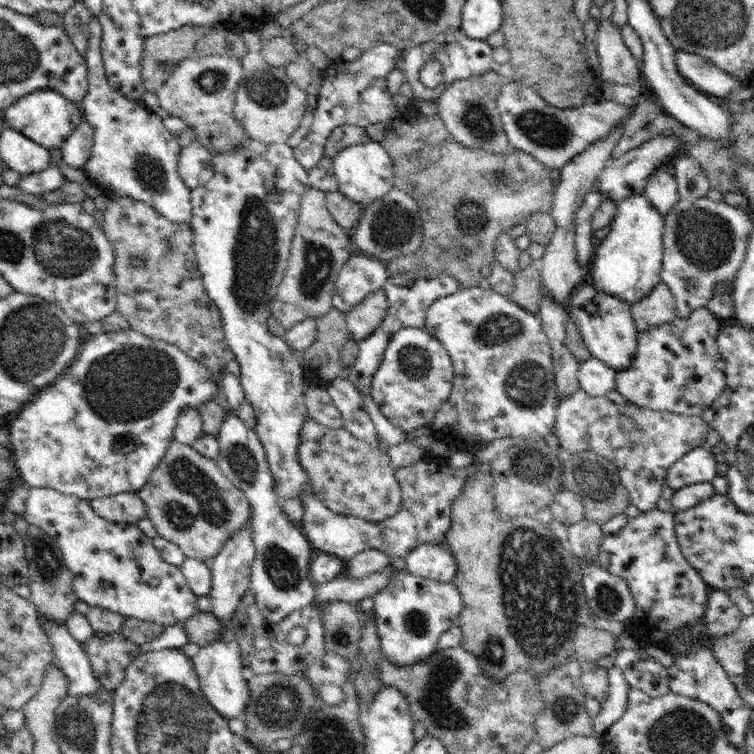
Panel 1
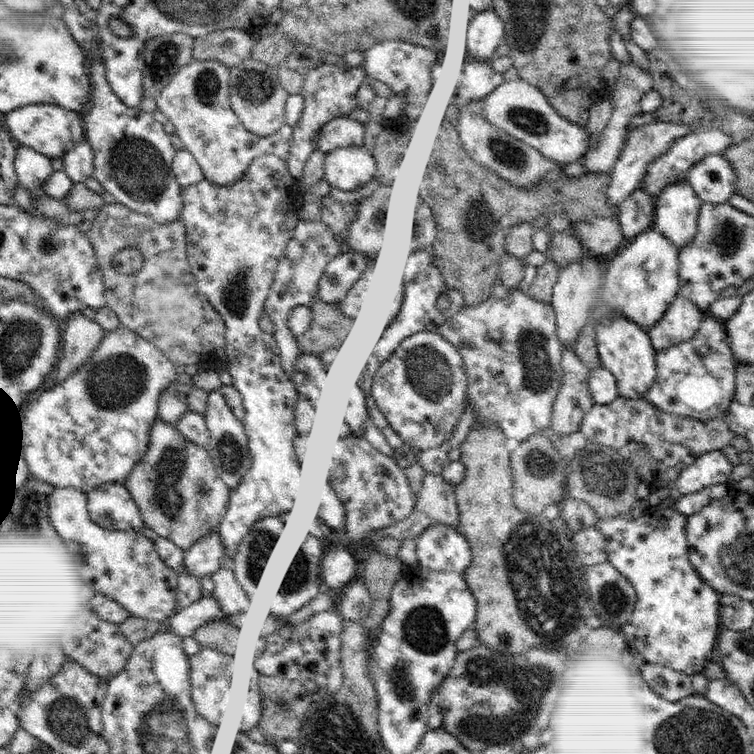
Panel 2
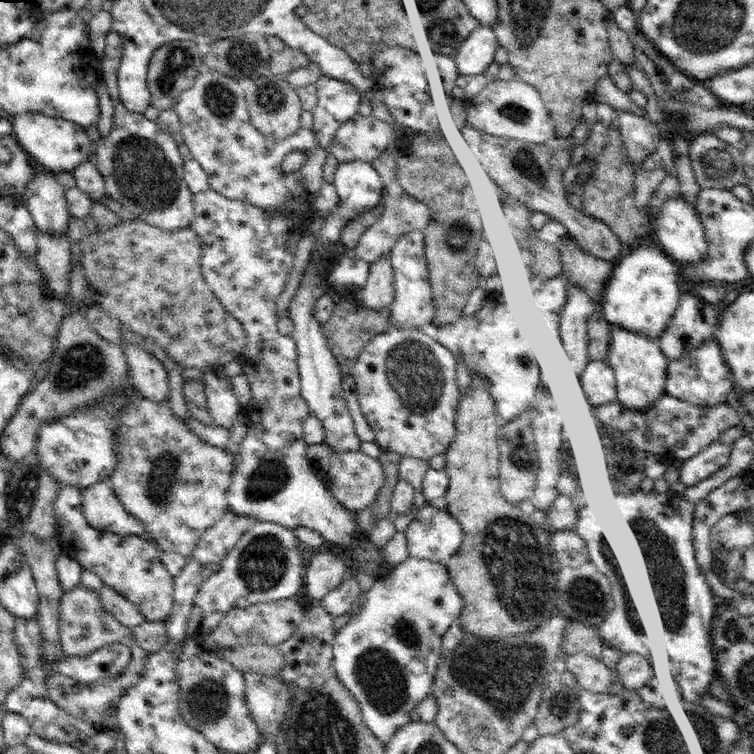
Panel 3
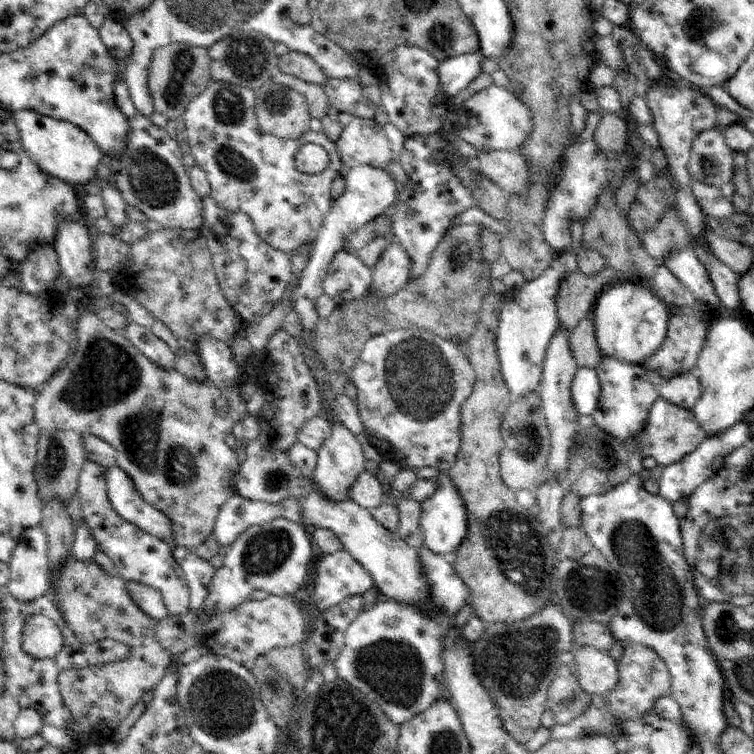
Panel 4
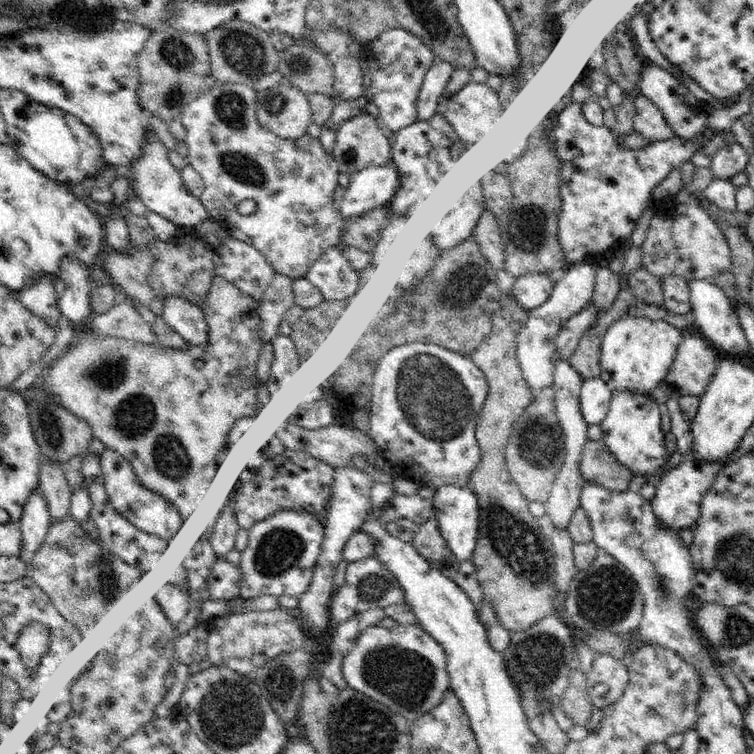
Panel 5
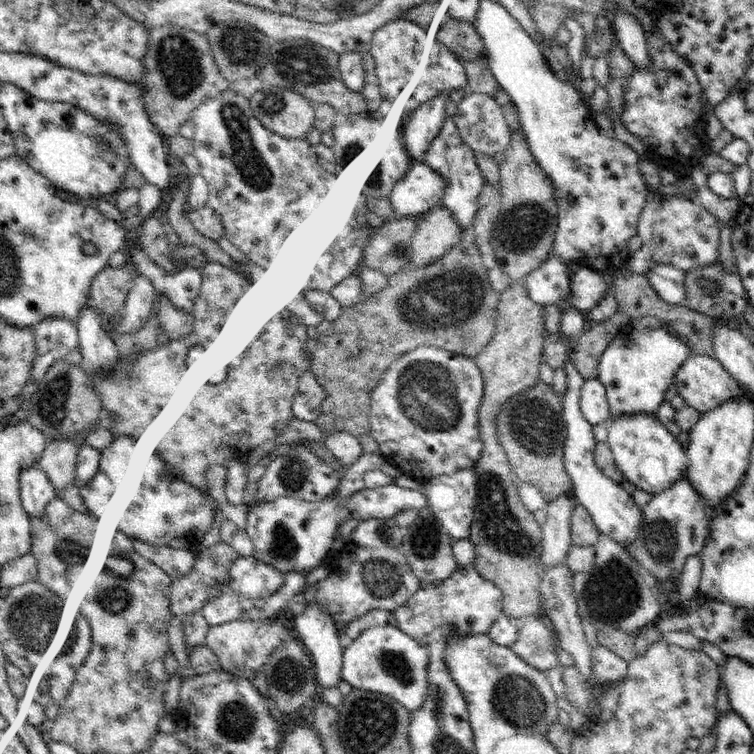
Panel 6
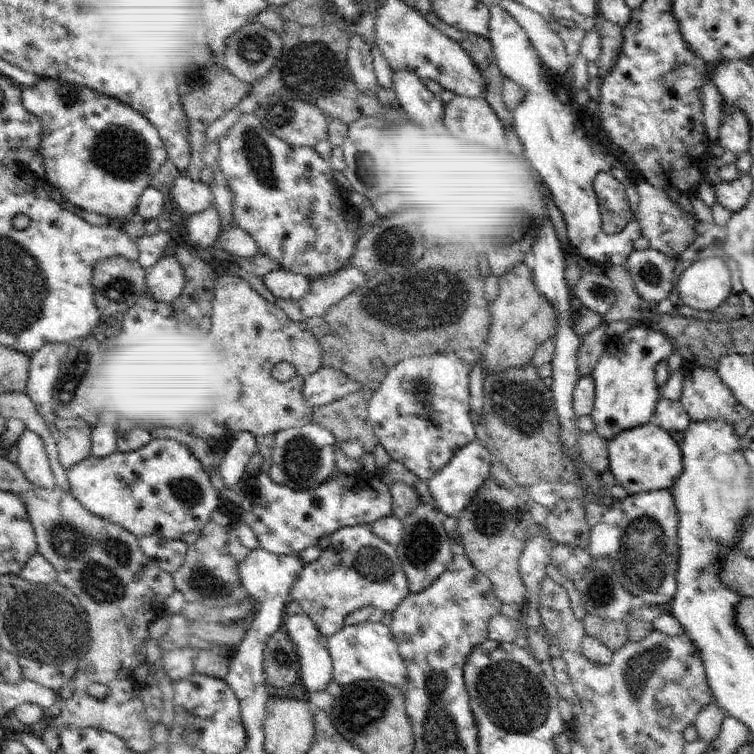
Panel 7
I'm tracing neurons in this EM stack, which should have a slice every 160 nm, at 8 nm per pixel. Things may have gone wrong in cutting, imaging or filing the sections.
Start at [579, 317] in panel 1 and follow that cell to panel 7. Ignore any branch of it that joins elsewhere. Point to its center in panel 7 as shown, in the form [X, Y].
[646, 459]

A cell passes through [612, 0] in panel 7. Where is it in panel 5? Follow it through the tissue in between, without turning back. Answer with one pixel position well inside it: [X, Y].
[688, 116]

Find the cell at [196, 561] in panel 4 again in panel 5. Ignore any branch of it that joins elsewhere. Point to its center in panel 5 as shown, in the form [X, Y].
[226, 579]

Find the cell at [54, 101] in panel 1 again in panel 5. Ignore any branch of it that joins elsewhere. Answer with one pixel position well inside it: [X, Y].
[57, 144]

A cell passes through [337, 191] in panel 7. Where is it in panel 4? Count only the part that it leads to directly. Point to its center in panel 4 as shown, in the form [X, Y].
[250, 172]

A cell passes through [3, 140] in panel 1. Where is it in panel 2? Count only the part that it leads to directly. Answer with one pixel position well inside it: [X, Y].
[34, 171]

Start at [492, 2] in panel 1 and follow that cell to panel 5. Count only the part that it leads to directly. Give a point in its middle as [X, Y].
[440, 73]

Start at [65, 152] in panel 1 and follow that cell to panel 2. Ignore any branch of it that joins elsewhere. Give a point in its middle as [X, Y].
[79, 163]

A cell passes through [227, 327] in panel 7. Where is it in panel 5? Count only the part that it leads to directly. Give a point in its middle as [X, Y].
[150, 404]

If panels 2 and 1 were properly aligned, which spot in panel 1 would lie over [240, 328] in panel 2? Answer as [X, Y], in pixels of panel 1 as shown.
[255, 332]

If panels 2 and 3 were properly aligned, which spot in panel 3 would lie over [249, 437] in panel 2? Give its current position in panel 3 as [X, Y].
[254, 444]

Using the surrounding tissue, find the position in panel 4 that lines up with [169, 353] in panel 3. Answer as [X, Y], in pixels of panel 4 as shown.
[180, 349]

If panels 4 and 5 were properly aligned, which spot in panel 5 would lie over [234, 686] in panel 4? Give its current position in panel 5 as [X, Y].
[241, 692]

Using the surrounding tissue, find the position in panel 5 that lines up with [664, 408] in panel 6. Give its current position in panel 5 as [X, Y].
[662, 407]

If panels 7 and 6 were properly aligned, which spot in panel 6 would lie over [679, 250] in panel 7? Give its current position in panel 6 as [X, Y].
[686, 254]

